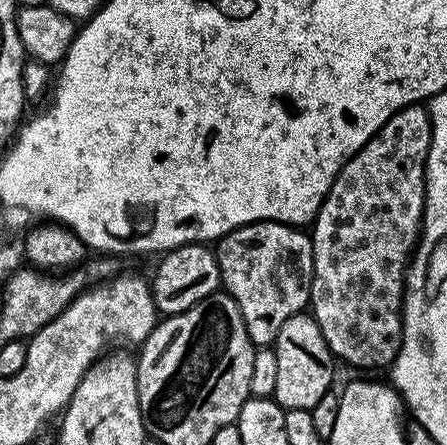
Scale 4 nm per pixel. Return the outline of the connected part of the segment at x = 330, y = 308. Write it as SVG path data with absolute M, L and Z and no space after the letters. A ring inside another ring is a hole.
M415 105L397 111L340 169L332 189L328 189L328 193L320 205L318 216L314 218L312 230L309 232L312 241L314 272L310 282L308 311L309 314L314 316L316 325L320 325L320 333L324 333L324 341L335 360L342 362L343 359L344 362L351 363L354 367L383 367L383 369L386 369L393 364L394 358L400 353L400 345L402 344L402 296L406 293L406 272L414 254L414 248L418 245L418 236L422 229L422 214L426 204L426 158L428 157L431 137L430 113L425 106Z

